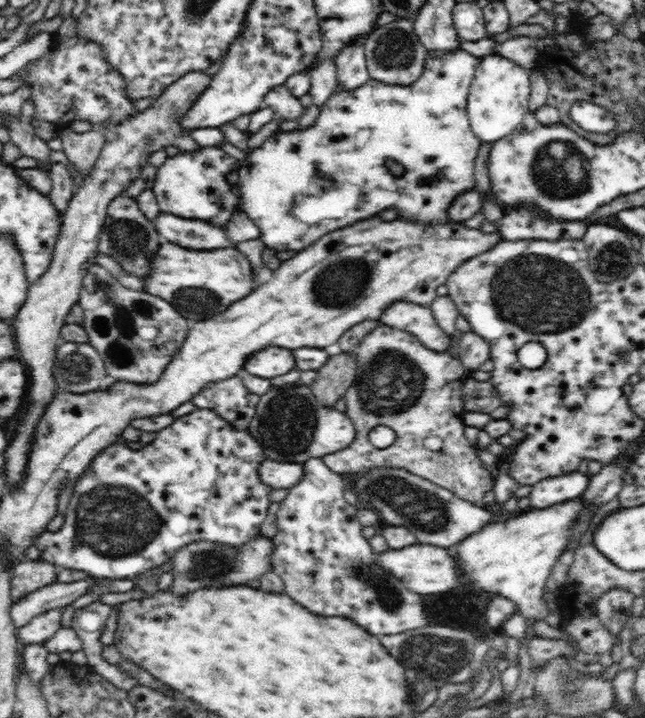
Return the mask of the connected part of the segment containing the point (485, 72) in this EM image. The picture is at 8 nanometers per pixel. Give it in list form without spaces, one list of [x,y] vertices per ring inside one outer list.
[[[488,55],[480,59],[472,85],[469,88],[467,112],[472,132],[482,143],[497,142],[515,132],[522,125],[525,115],[529,112],[530,75],[530,69],[522,68],[520,65],[516,65],[516,62],[512,59],[504,58],[502,55]]]

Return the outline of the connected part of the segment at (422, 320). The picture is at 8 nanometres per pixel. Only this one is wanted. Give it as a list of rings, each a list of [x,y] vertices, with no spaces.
[[[398,300],[382,312],[379,322],[413,334],[426,349],[434,353],[446,353],[452,344],[450,335],[442,330],[429,307]]]

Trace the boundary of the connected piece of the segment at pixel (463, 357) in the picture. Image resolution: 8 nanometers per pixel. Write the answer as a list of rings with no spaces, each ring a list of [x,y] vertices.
[[[472,331],[463,333],[459,341],[460,350],[451,360],[463,364],[468,376],[469,372],[475,372],[480,364],[484,364],[489,359],[490,345],[481,336]]]

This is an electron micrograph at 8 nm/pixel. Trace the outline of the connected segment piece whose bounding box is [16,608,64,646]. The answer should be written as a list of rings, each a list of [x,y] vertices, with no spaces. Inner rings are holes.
[[[53,609],[36,616],[28,625],[17,628],[16,638],[21,646],[45,644],[46,640],[61,628],[62,610]]]

